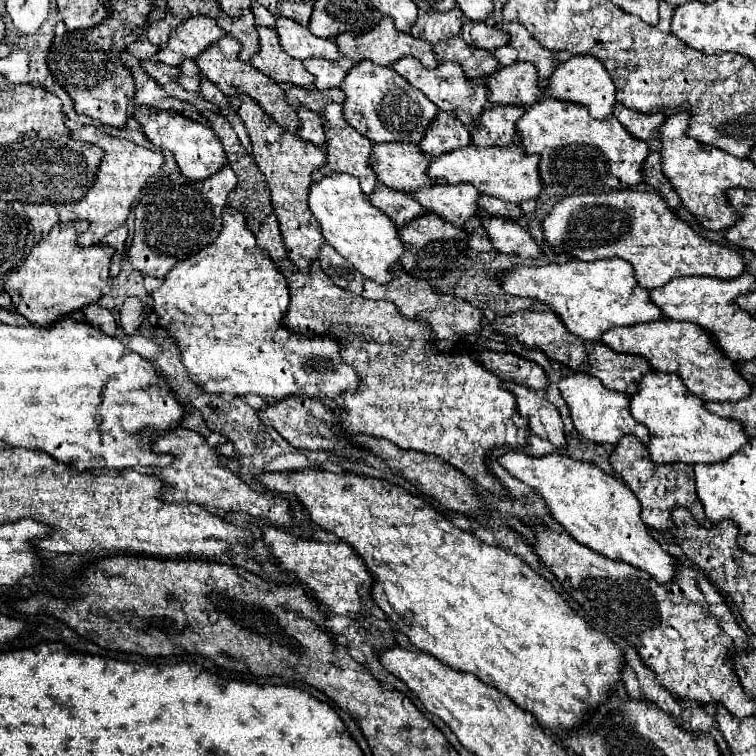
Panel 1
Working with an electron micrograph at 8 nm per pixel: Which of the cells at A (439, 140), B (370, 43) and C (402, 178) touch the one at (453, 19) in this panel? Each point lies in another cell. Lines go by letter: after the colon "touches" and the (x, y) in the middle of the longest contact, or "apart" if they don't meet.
A: apart
B: touches (422, 37)
C: apart

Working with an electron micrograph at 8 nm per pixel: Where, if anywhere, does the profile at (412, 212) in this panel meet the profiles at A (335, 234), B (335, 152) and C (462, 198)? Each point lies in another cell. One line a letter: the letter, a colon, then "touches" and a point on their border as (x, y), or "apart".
A: touches (384, 211)
B: touches (374, 190)
C: touches (420, 202)

